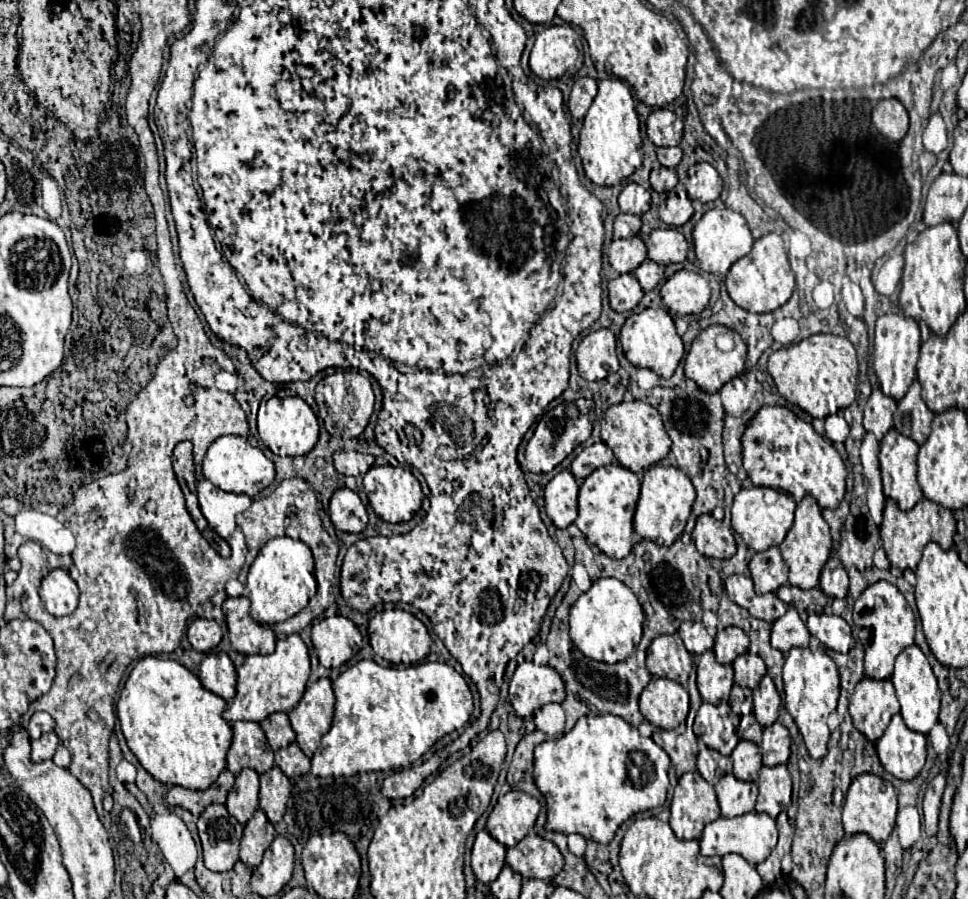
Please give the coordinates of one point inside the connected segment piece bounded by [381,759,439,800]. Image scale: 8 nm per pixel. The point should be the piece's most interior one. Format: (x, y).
(402, 784)

